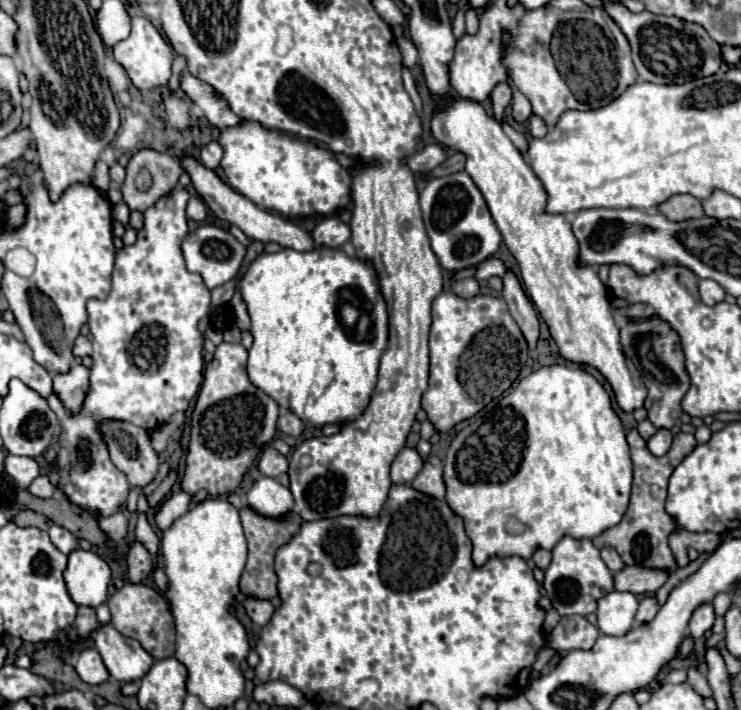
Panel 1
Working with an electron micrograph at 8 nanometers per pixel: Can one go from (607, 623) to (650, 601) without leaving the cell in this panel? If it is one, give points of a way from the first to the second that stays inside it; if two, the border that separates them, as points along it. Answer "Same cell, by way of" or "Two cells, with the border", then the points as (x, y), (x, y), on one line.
Two cells, with the border (636, 624), (635, 615), (639, 608), (640, 596)

